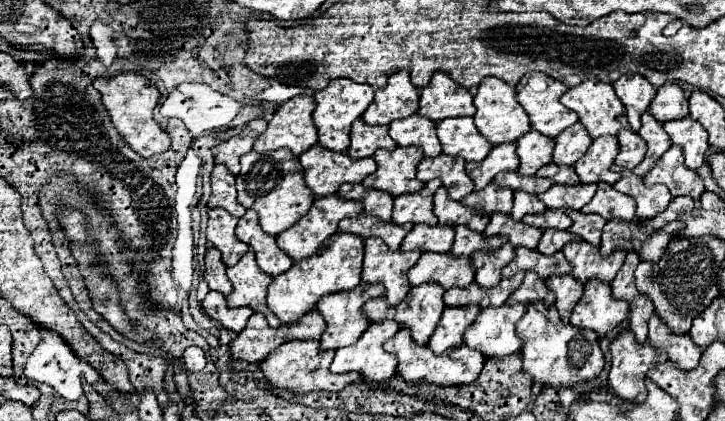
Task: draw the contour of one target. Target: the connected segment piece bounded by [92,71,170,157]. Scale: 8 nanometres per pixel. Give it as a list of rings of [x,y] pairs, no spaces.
[[[122,71],[114,77],[96,79],[92,85],[102,93],[102,103],[108,109],[114,127],[136,153],[140,153],[142,157],[152,157],[156,153],[164,153],[170,147],[168,133],[162,131],[152,117],[152,111],[160,99],[160,93],[158,93],[158,87],[148,77],[142,77],[140,73]]]

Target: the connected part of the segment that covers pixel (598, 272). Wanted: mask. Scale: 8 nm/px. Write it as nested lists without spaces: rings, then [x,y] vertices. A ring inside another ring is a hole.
[[[572,241],[566,245],[564,255],[572,265],[572,275],[582,283],[586,283],[590,277],[598,277],[600,281],[610,283],[626,259],[626,253],[622,251],[612,253],[610,257],[602,257],[598,247],[590,245],[588,241]]]

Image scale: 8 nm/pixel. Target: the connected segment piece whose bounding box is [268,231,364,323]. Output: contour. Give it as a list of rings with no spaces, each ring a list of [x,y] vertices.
[[[334,233],[330,239],[318,247],[314,255],[308,259],[302,259],[298,263],[292,263],[292,267],[286,273],[280,273],[276,279],[272,279],[268,287],[268,307],[270,311],[282,321],[292,323],[300,319],[304,313],[316,307],[318,299],[328,293],[338,291],[350,291],[354,289],[362,279],[362,261],[364,261],[364,241],[362,237],[354,237],[352,233]]]

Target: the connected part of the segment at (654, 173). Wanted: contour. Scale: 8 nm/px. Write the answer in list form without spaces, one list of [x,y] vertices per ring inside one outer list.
[[[672,145],[656,161],[656,165],[644,177],[644,183],[646,185],[662,183],[670,189],[672,197],[690,195],[694,201],[698,201],[698,197],[704,193],[704,179],[696,171],[692,171],[684,165],[682,149],[678,149],[676,145]]]

